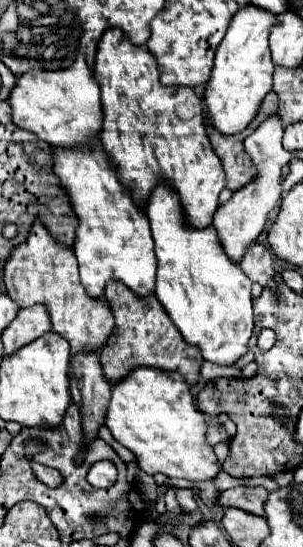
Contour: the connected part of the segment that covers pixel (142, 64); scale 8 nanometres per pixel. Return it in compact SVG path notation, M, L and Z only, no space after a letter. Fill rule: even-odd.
M117 28L107 30L99 42L95 80L101 86L103 102L101 144L119 172L119 182L131 192L133 202L143 210L155 186L165 184L179 194L181 208L185 210L183 216L189 226L211 226L219 194L225 188L225 172L219 156L211 148L203 124L203 106L193 88L161 86L151 52L143 46L133 46ZM189 100L195 104L197 114L193 120L183 122L177 118L175 106Z

